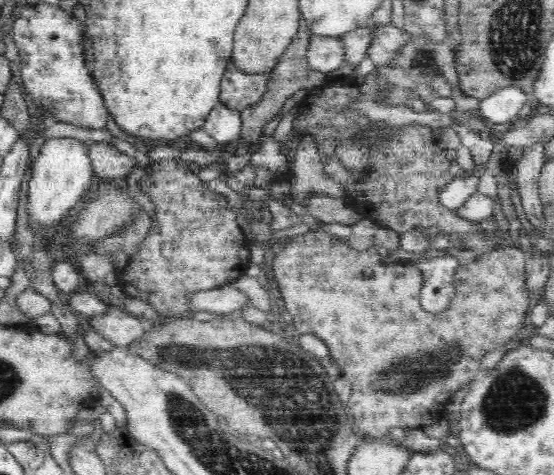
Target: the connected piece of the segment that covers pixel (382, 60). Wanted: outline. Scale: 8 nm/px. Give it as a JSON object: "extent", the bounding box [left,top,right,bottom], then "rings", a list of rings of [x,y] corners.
{"extent":[366,23,413,67],"rings":[[[392,23],[378,24],[378,27],[372,31],[372,37],[374,39],[368,46],[366,55],[375,67],[391,62],[396,52],[413,38],[408,31],[397,28]]]}

